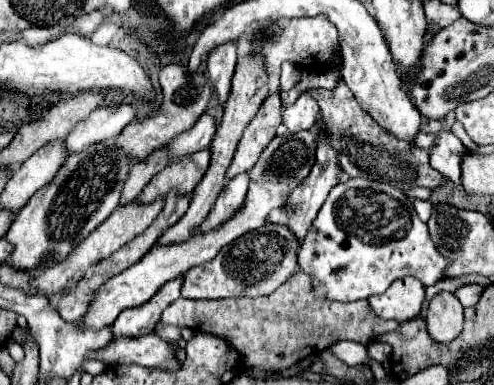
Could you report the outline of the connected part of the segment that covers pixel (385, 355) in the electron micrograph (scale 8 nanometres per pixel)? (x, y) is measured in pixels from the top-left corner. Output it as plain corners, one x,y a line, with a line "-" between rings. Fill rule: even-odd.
375,341
375,343
367,343
367,355
371,361
379,361
379,363
385,363
391,355
391,347
387,343
381,343
381,341

